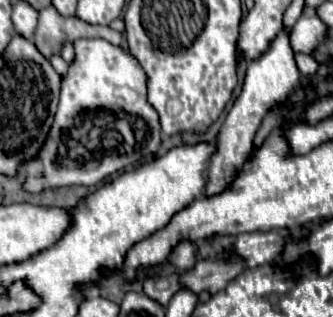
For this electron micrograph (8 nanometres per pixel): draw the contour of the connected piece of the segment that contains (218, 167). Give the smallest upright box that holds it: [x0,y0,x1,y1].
[204,29,300,195]

